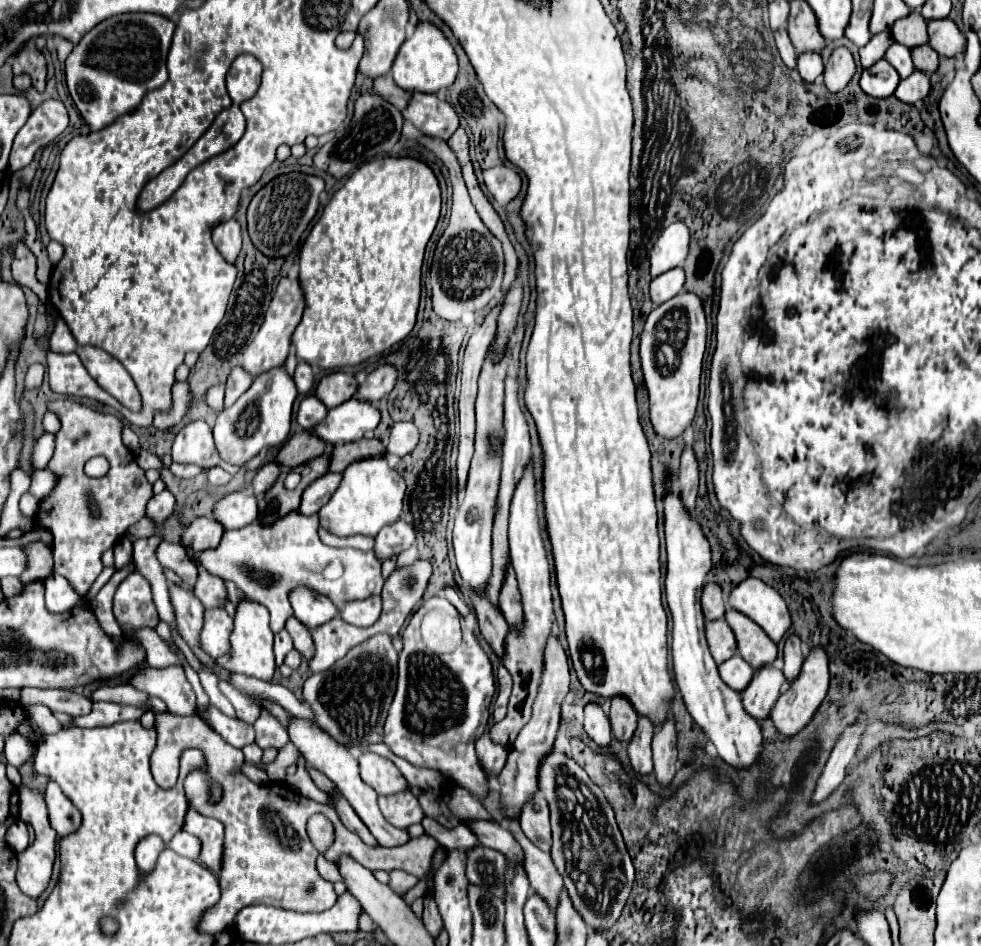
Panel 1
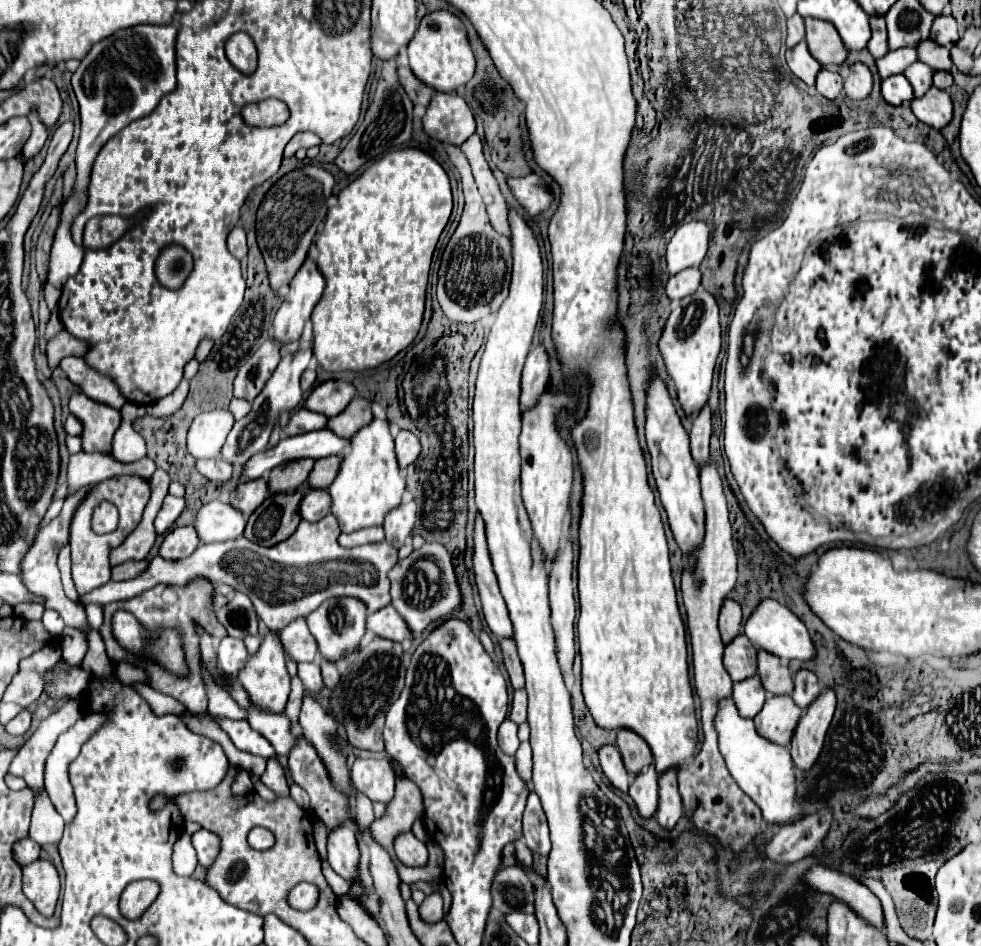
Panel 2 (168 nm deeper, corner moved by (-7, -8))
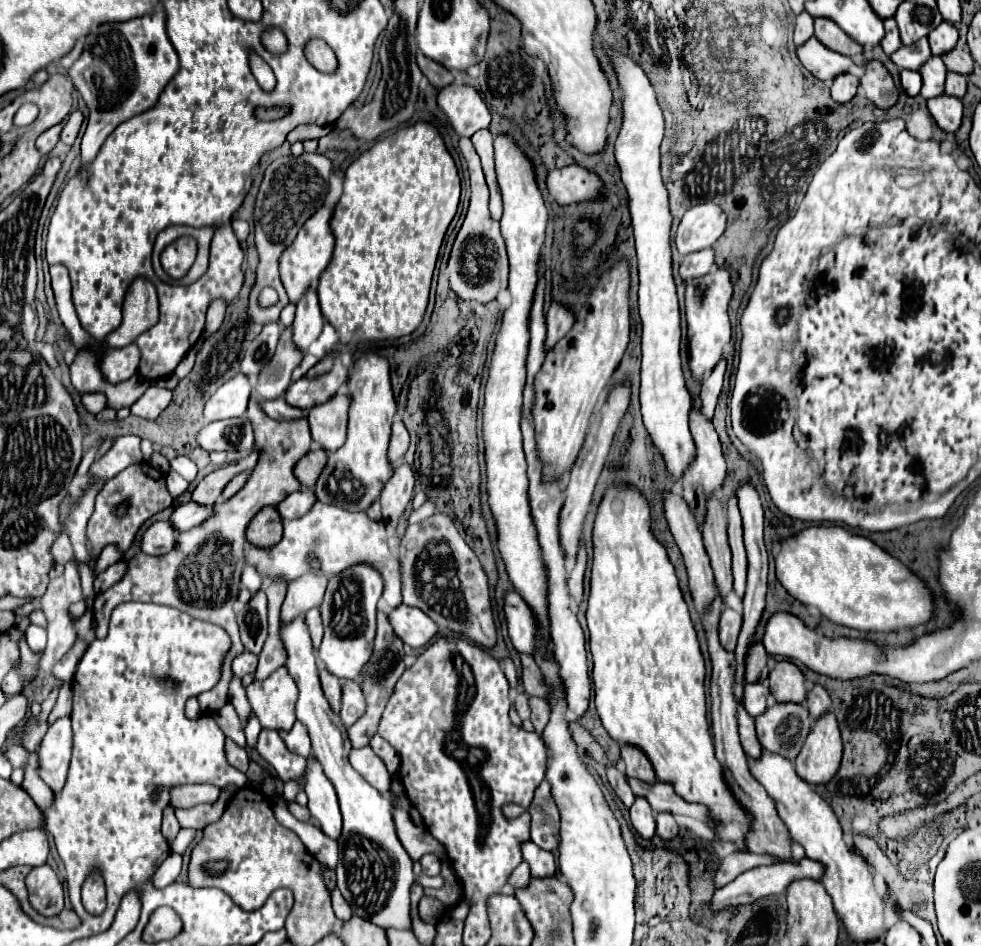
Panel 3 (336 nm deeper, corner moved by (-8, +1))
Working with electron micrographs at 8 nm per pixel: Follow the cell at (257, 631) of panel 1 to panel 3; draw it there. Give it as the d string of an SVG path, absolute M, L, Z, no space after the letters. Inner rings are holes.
M282 665L270 673L264 681L254 679L246 687L246 695L252 707L252 713L260 719L262 727L268 729L290 729L296 721L296 683L288 675L288 669Z

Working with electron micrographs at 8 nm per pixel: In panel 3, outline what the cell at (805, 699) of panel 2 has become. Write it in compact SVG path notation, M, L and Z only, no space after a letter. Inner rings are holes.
M812 685L812 689L806 695L806 709L814 719L818 719L822 713L830 711L830 697L822 685Z

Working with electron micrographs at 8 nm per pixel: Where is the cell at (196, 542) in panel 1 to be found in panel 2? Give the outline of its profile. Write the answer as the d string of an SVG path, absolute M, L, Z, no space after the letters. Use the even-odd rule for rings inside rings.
M183 526L165 534L165 540L159 546L159 556L165 560L181 560L195 552L199 546L199 538L195 536L195 528Z

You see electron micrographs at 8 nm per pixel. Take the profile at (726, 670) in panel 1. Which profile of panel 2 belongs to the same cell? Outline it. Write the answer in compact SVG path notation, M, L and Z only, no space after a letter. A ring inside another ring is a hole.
M757 674L751 680L733 684L733 702L743 718L755 718L755 714L763 708L765 700L767 700L767 694Z

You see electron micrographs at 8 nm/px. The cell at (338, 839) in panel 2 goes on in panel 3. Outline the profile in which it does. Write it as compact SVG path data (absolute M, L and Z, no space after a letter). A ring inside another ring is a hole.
M316 759L308 765L308 777L306 777L304 791L308 795L308 809L320 821L320 829L330 839L338 839L342 831L342 815L338 807L338 797L336 797L332 783L326 779Z

